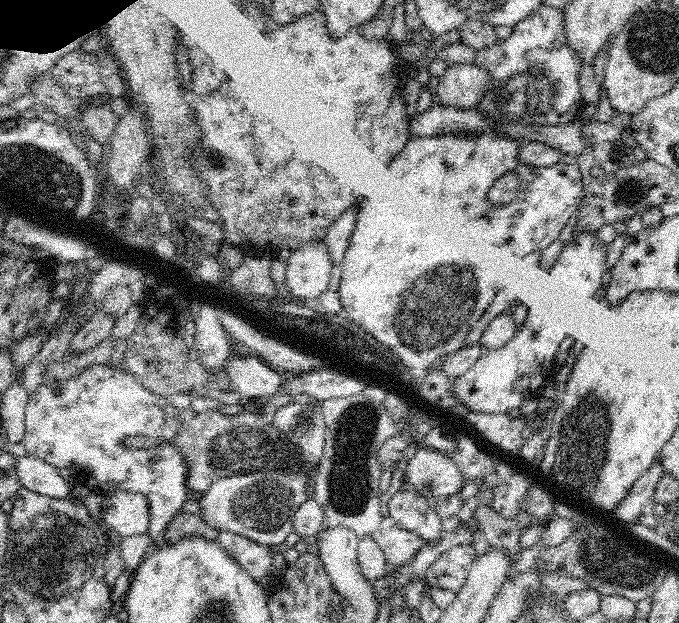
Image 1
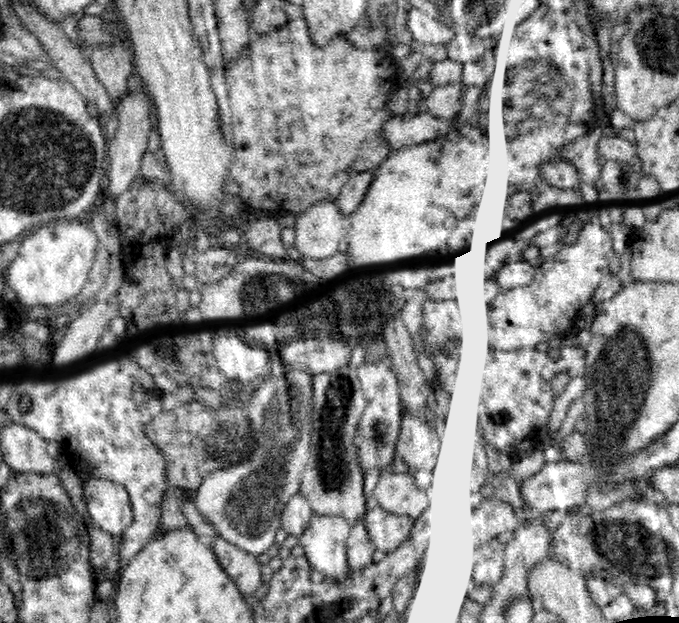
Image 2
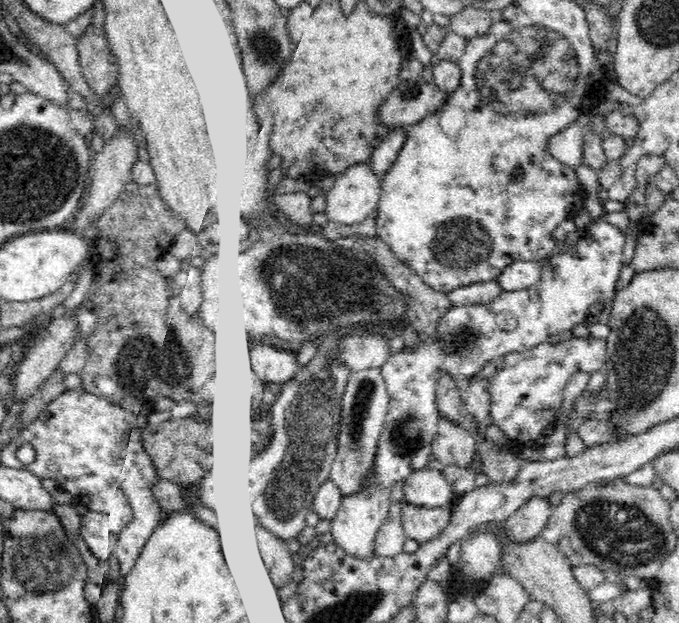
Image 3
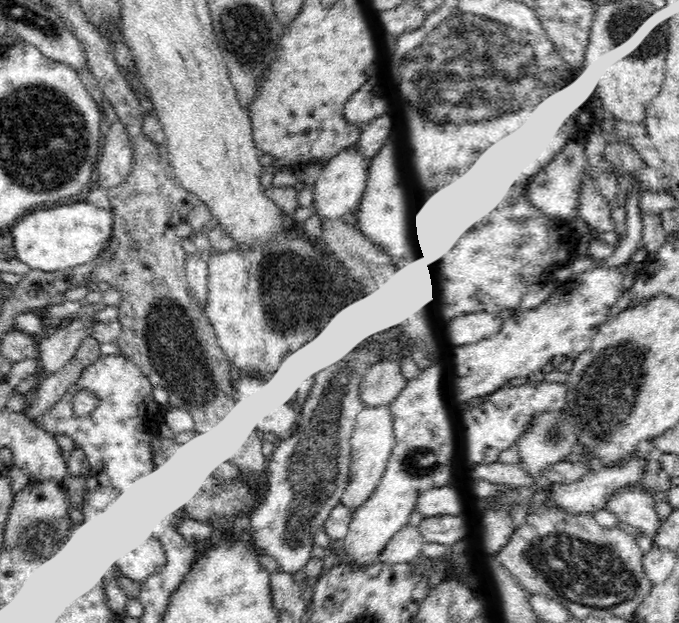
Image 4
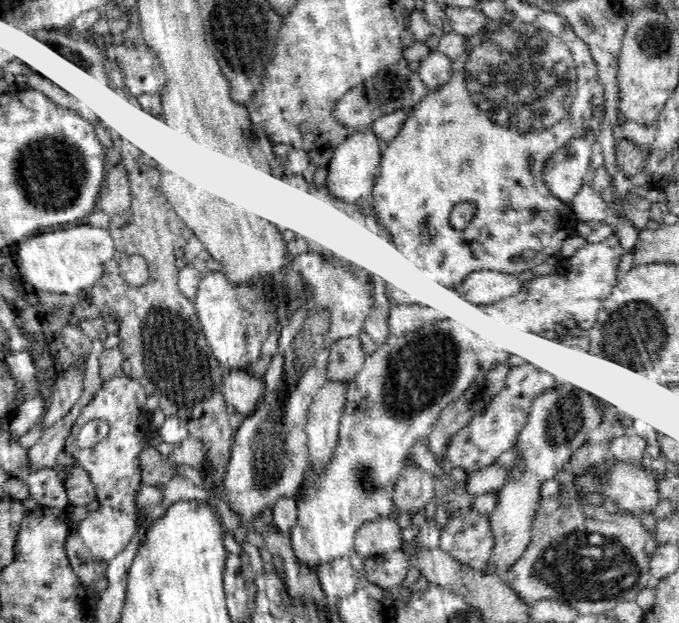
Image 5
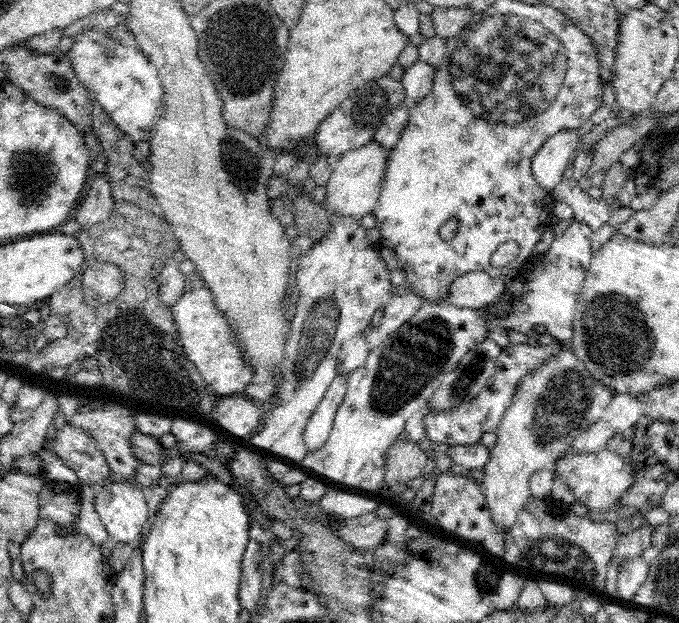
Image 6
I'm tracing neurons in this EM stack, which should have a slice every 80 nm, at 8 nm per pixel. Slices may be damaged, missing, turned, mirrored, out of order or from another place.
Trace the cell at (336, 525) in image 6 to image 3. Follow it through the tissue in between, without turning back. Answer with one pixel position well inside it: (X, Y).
(390, 541)

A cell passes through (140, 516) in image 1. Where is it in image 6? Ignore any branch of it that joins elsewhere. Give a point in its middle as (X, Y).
(122, 509)

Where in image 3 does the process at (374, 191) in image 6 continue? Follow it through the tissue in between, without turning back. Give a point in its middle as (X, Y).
(352, 199)

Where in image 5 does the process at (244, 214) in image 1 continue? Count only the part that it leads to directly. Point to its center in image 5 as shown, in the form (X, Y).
(337, 39)

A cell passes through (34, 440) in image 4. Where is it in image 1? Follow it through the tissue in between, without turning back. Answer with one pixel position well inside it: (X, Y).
(35, 474)

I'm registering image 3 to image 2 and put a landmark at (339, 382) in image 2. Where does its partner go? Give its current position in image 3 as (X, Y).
(369, 383)

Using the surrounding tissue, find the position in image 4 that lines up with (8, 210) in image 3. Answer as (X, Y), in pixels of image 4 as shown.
(28, 178)

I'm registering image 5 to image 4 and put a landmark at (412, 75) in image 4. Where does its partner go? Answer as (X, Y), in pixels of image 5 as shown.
(481, 77)

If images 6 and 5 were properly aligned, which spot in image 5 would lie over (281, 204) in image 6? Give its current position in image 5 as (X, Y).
(291, 176)

